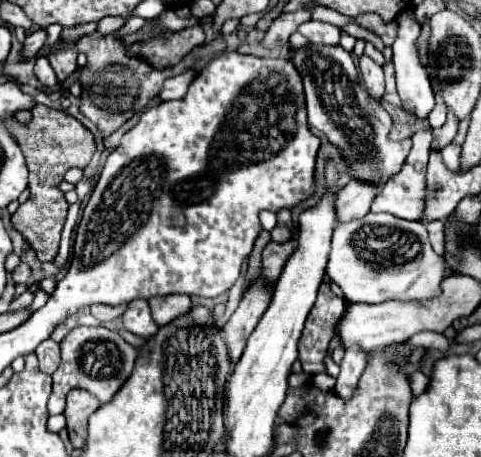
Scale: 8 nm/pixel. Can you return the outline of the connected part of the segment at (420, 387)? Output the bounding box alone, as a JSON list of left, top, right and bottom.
[410,371,428,395]

